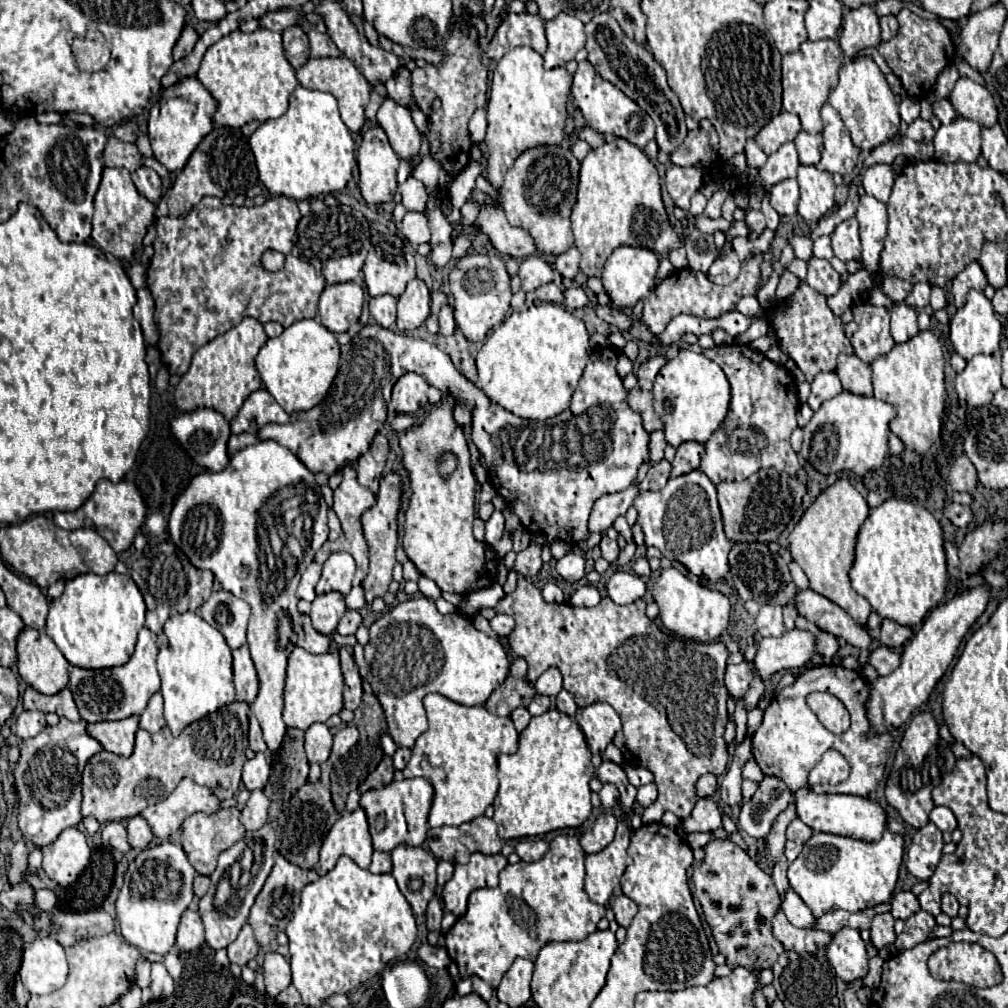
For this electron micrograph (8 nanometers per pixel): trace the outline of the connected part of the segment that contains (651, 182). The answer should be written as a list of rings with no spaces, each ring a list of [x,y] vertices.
[[[609,138],[603,146],[589,150],[581,162],[571,228],[575,246],[581,252],[581,270],[587,278],[601,278],[607,258],[623,244],[651,248],[653,252],[669,252],[685,240],[669,224],[665,214],[657,168],[641,148],[625,138]]]

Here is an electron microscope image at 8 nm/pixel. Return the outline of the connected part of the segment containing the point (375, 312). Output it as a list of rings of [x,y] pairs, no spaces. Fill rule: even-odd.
[[[377,296],[377,298],[371,298],[369,310],[371,310],[373,320],[379,326],[383,326],[383,328],[393,328],[395,326],[395,320],[397,320],[395,304],[397,304],[397,298],[393,298],[393,296]]]

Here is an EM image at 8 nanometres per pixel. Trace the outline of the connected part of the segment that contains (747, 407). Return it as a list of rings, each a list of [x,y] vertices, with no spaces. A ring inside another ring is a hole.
[[[727,344],[703,350],[703,354],[717,362],[731,384],[729,412],[717,432],[705,442],[705,456],[701,458],[701,472],[715,484],[723,480],[745,480],[761,468],[777,468],[795,476],[799,470],[797,454],[789,444],[791,432],[797,428],[797,386],[793,376],[779,364],[751,350],[747,344]]]

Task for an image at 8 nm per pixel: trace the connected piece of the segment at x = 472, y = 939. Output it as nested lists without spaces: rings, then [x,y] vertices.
[[[557,836],[551,850],[537,862],[509,864],[497,888],[479,888],[469,896],[465,916],[445,934],[447,952],[459,966],[461,978],[479,976],[497,988],[517,956],[531,962],[547,942],[579,942],[597,930],[605,908],[593,904],[583,890],[585,852],[577,836]]]

